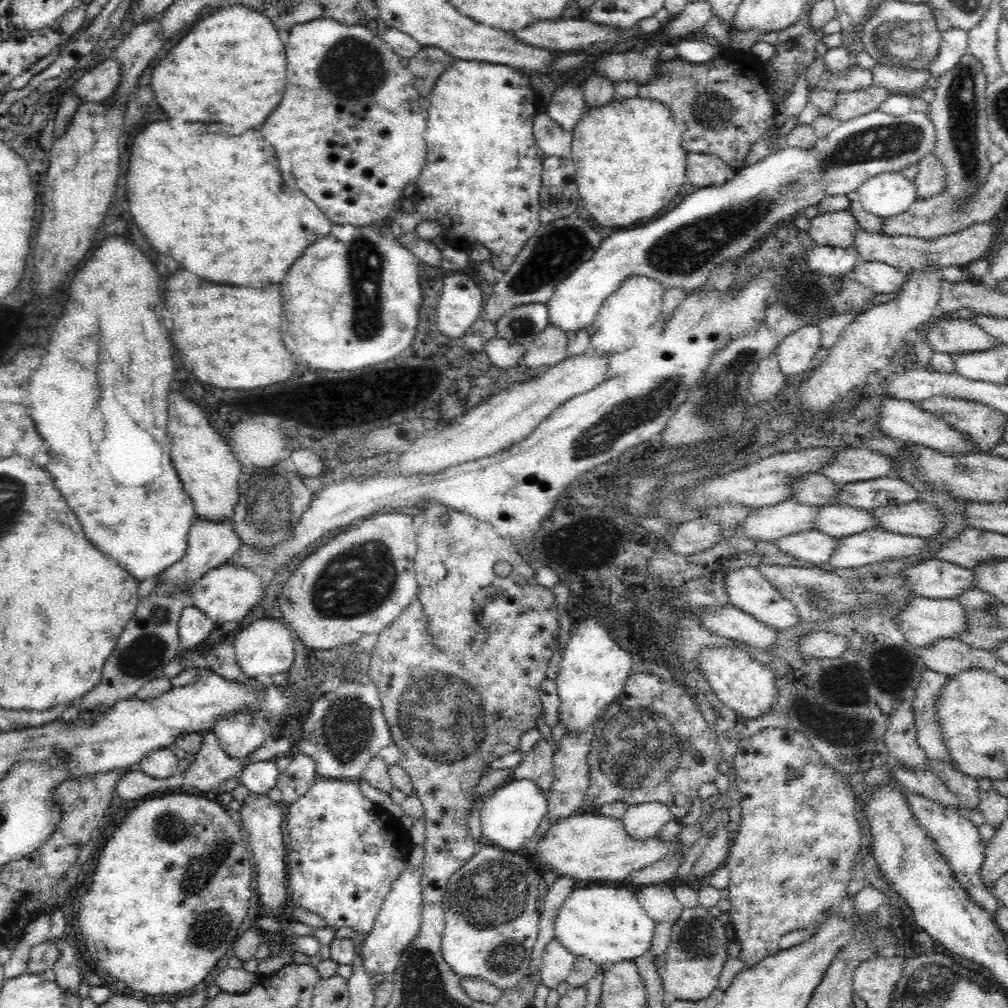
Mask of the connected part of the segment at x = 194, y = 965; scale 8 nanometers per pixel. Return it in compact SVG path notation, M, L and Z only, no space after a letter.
M177 790L174 793L148 798L140 805L132 808L104 844L93 872L91 886L81 899L80 932L84 937L88 954L94 960L94 964L102 972L108 972L111 977L114 976L114 978L126 982L128 988L132 988L136 992L142 992L146 996L188 992L192 986L202 982L202 978L206 978L206 974L214 968L214 964L218 962L218 959L229 955L234 944L234 938L236 938L239 928L243 925L246 910L249 909L248 905L254 901L253 890L250 890L254 866L249 843L244 839L240 830L241 827L230 817L228 808L225 806L222 807L218 802L208 797L180 793Z

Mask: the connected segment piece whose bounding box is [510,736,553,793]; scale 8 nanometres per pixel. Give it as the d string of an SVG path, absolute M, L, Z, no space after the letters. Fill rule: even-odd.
M542 736L528 754L510 771L511 778L533 780L542 792L547 793L552 786L552 756L550 743Z

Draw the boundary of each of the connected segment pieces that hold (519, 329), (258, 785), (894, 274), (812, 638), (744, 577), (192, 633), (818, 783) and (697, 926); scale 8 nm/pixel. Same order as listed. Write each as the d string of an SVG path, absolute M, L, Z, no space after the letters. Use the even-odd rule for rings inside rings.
M547 304L520 305L496 321L497 335L526 347L549 324Z
M256 760L247 764L241 772L242 784L251 793L259 795L267 793L275 787L280 774L277 764L273 760Z
M858 261L853 271L856 280L875 294L897 293L905 278L900 269L880 261Z
M810 630L798 636L796 646L804 646L802 654L818 656L818 658L836 658L846 650L848 640L826 630Z
M744 566L744 568L736 568L734 572L730 572L726 578L726 594L728 594L730 606L752 615L769 627L784 630L798 622L796 607L788 599L783 598L756 567Z
M192 604L182 608L178 620L178 636L183 649L200 644L214 630L215 624Z
M766 728L766 730L750 736L750 738L746 738L744 742L740 742L740 746L737 748L733 768L737 788L741 792L742 810L741 822L737 830L738 834L736 834L736 838L734 838L730 846L730 852L724 860L724 867L730 873L730 882L727 886L729 889L730 910L727 913L730 917L729 924L734 927L734 932L736 933L734 942L740 945L737 958L749 969L780 950L779 940L781 936L788 934L788 932L808 929L823 913L844 908L840 902L848 894L846 886L853 879L852 866L854 866L856 852L860 848L860 824L854 818L856 795L852 791L852 787L844 781L841 773L830 770L828 766L824 766L820 762L820 756L816 751L812 750L806 736L796 732L796 730L790 730L790 728ZM788 770L798 770L798 776L796 778L788 777Z
M705 907L686 908L680 920L672 926L671 942L664 955L663 988L671 999L696 1002L707 998L716 988L727 959L725 925L712 918Z

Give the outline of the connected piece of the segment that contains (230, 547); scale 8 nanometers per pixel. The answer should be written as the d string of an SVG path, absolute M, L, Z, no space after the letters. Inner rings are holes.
M202 519L195 520L190 527L187 536L187 548L182 558L158 574L158 576L162 576L161 580L165 580L165 582L175 582L178 587L194 584L210 570L228 563L228 560L234 557L240 547L240 539L232 529L231 519L216 521L215 523L214 521Z

